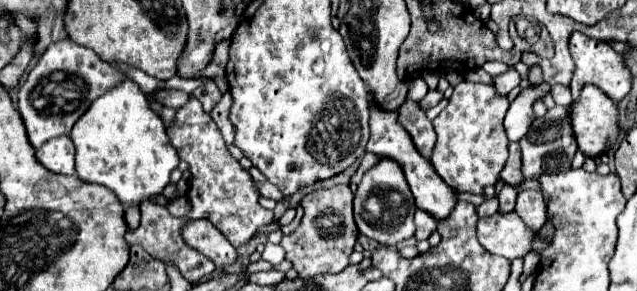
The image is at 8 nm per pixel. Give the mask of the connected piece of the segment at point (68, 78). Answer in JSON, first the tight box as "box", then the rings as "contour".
{"box":[16,39,214,149],"contour":[[[72,39],[56,41],[42,53],[42,57],[32,67],[32,71],[28,73],[28,79],[24,81],[24,85],[18,91],[18,107],[16,109],[24,121],[30,145],[34,149],[38,149],[52,137],[68,135],[70,129],[74,127],[74,123],[88,111],[92,101],[98,99],[100,95],[104,95],[106,91],[110,91],[114,85],[126,81],[126,77],[138,84],[142,93],[145,94],[151,93],[157,88],[179,89],[192,94],[200,85],[210,80],[214,81],[209,77],[183,79],[177,75],[169,80],[160,81],[140,69],[128,69],[128,71],[116,69],[116,67],[100,61],[100,57],[94,51],[74,43]]]}

